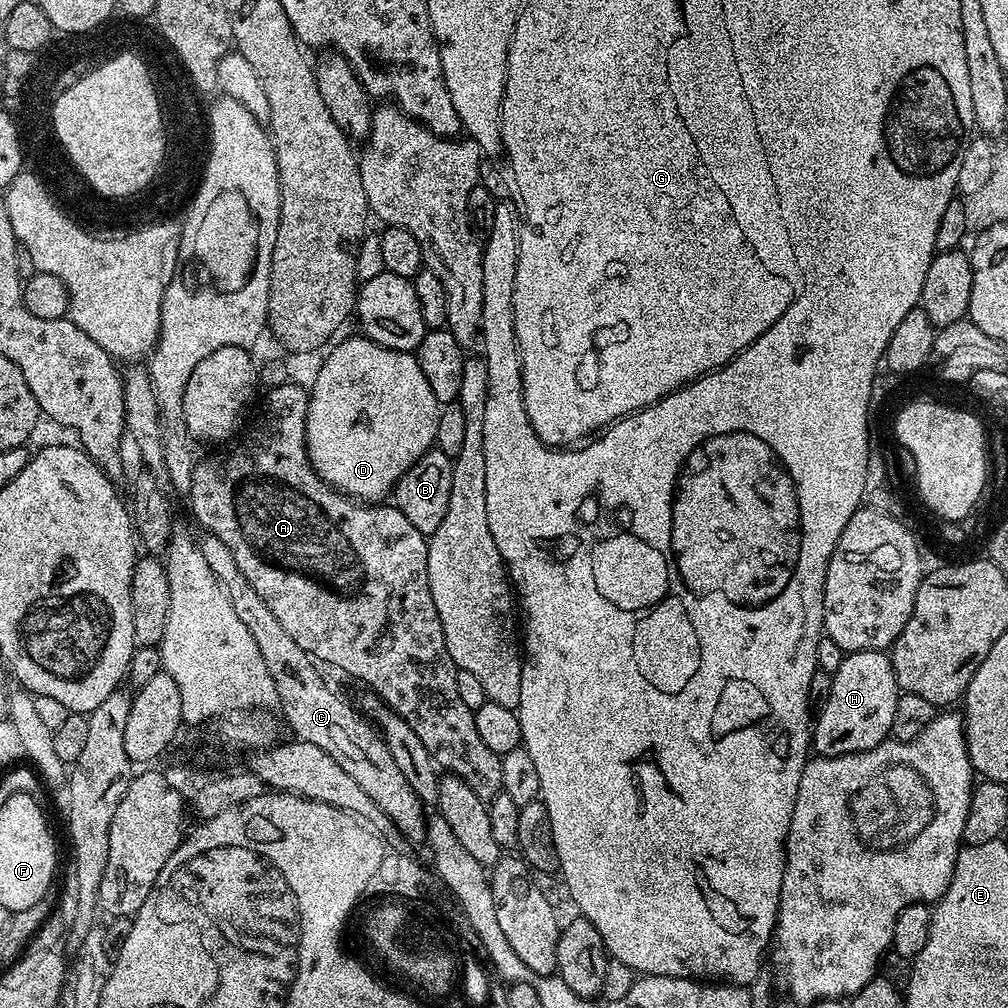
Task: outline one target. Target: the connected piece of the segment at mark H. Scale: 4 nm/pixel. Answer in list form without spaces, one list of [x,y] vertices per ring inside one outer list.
[[[850,652],[845,655],[842,666],[832,673],[830,698],[826,698],[826,706],[819,709],[814,720],[814,731],[810,740],[815,751],[822,756],[845,756],[855,752],[865,752],[874,746],[883,744],[889,739],[896,709],[896,675],[892,669],[892,661],[884,652]]]

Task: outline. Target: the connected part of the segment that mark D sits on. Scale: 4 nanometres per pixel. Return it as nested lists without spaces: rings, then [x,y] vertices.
[[[355,334],[348,336],[341,344],[336,345],[332,353],[328,352],[324,357],[318,378],[308,393],[308,413],[306,414],[306,446],[308,447],[308,461],[312,463],[312,468],[320,478],[328,483],[331,488],[338,492],[343,492],[346,496],[351,496],[354,500],[361,502],[380,502],[384,496],[393,491],[396,483],[418,462],[418,458],[425,456],[427,452],[433,451],[438,434],[438,420],[441,412],[441,404],[438,398],[434,398],[434,390],[430,390],[430,382],[426,382],[426,374],[422,374],[422,366],[418,366],[415,355],[411,352],[395,352],[378,342],[374,342],[369,336]]]

